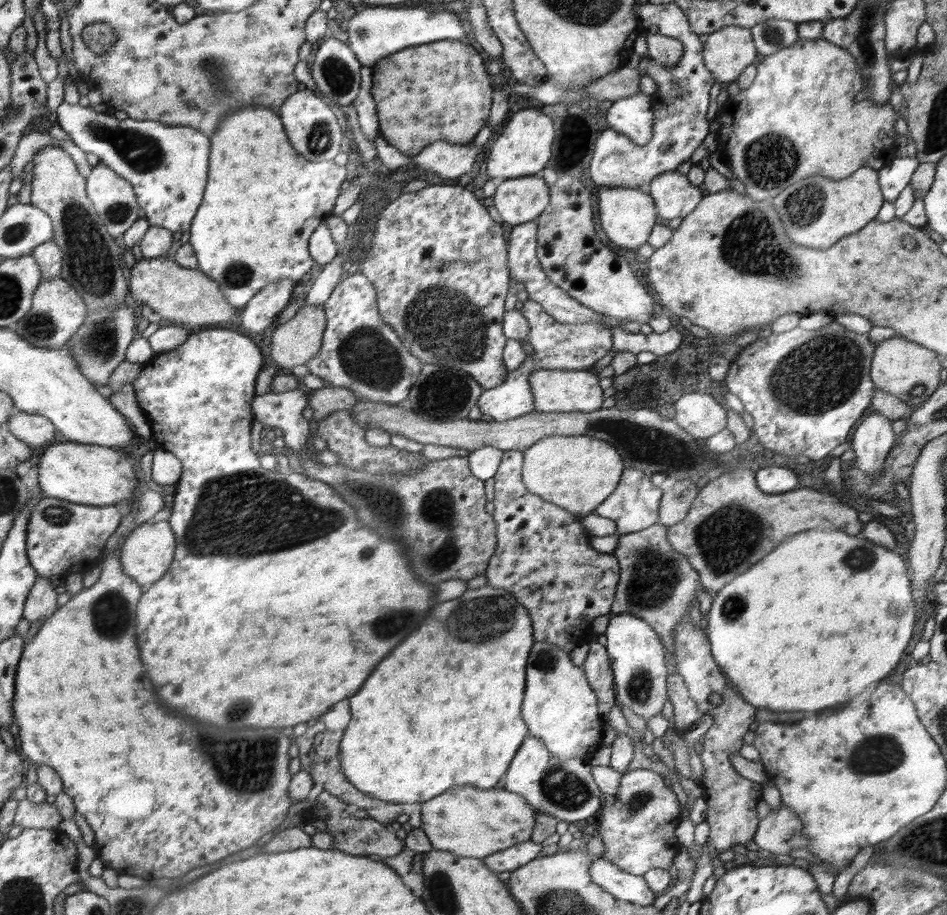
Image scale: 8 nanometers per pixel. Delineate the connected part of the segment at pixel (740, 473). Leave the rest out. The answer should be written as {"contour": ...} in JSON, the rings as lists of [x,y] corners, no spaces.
{"contour":[[[745,465],[712,477],[699,489],[688,514],[680,522],[667,527],[670,546],[688,559],[699,574],[703,590],[712,595],[770,554],[786,536],[794,536],[808,528],[840,528],[846,534],[858,534],[862,530],[856,509],[830,494],[812,488],[786,494],[762,492],[757,487],[754,469]]]}

